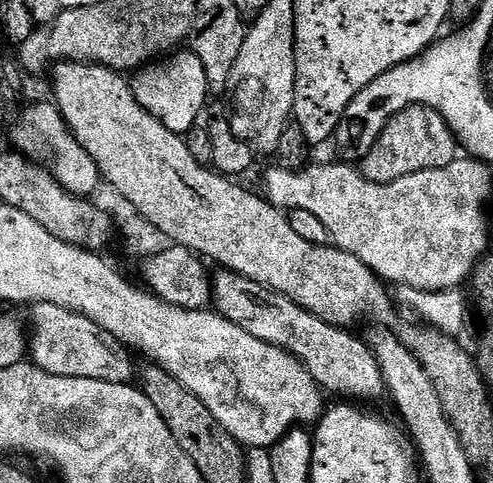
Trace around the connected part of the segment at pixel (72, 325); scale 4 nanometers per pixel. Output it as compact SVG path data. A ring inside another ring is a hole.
M34 303L33 310L33 366L59 377L102 379L108 383L115 377L129 377L133 363L126 344L120 343L109 331L79 312L49 303Z

